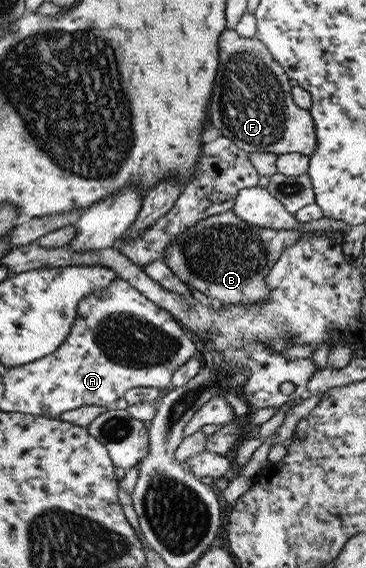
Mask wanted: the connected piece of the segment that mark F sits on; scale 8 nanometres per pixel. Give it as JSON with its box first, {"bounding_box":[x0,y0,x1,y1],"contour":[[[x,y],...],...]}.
{"bounding_box":[210,29,316,157],"contour":[[[233,29],[220,33],[220,67],[212,93],[210,117],[212,125],[222,131],[242,151],[248,153],[272,152],[277,156],[299,153],[310,157],[316,150],[316,129],[308,110],[298,107],[293,100],[292,85],[283,67],[273,58],[269,49],[258,39],[243,38]]]}

